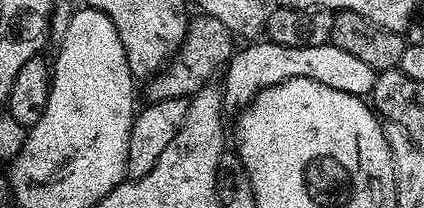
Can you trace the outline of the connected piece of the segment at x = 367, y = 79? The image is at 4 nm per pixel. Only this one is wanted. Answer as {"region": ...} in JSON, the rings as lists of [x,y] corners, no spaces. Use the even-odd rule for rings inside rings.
{"region":[[[251,41],[243,48],[236,50],[231,56],[231,60],[226,65],[225,74],[222,76],[221,90],[223,93],[223,109],[227,113],[238,113],[257,97],[265,89],[277,85],[281,81],[289,81],[297,77],[309,77],[313,81],[321,81],[321,85],[329,85],[329,89],[341,89],[341,93],[358,95],[360,97],[370,96],[371,91],[375,88],[375,70],[365,61],[353,57],[346,49],[341,49],[336,43],[322,43],[321,45],[277,45],[270,41]]]}

